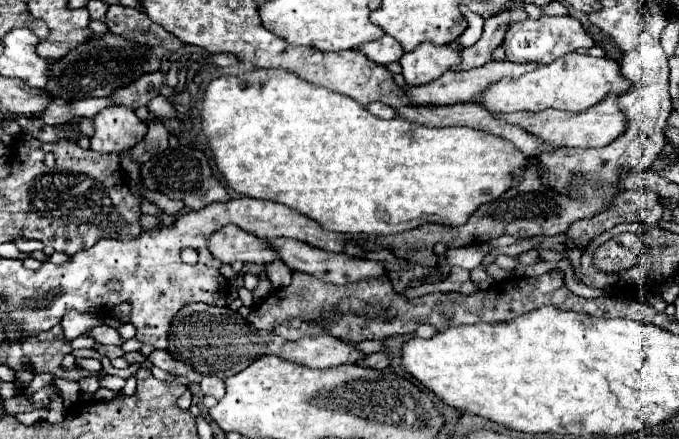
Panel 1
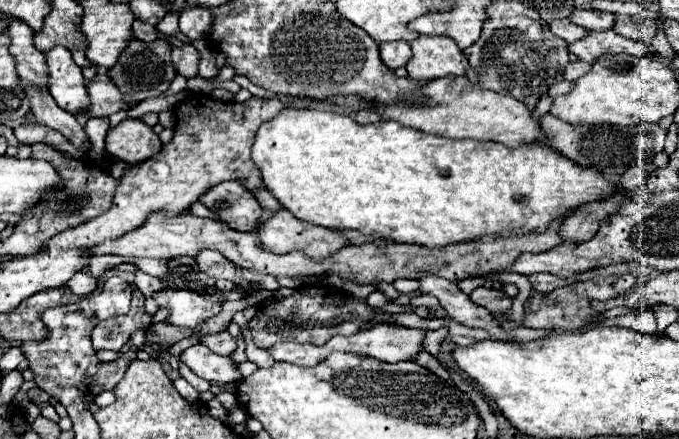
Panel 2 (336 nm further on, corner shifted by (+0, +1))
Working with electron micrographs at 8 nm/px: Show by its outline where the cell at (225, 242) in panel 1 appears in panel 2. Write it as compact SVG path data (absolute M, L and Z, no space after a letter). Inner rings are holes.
M282 209L274 213L270 219L266 219L258 231L258 237L262 241L264 249L270 249L272 253L290 253L290 251L302 251L308 257L328 257L342 249L344 245L350 245L350 241L340 235L338 231L324 229L320 225L312 225L306 221L298 221L288 209Z

